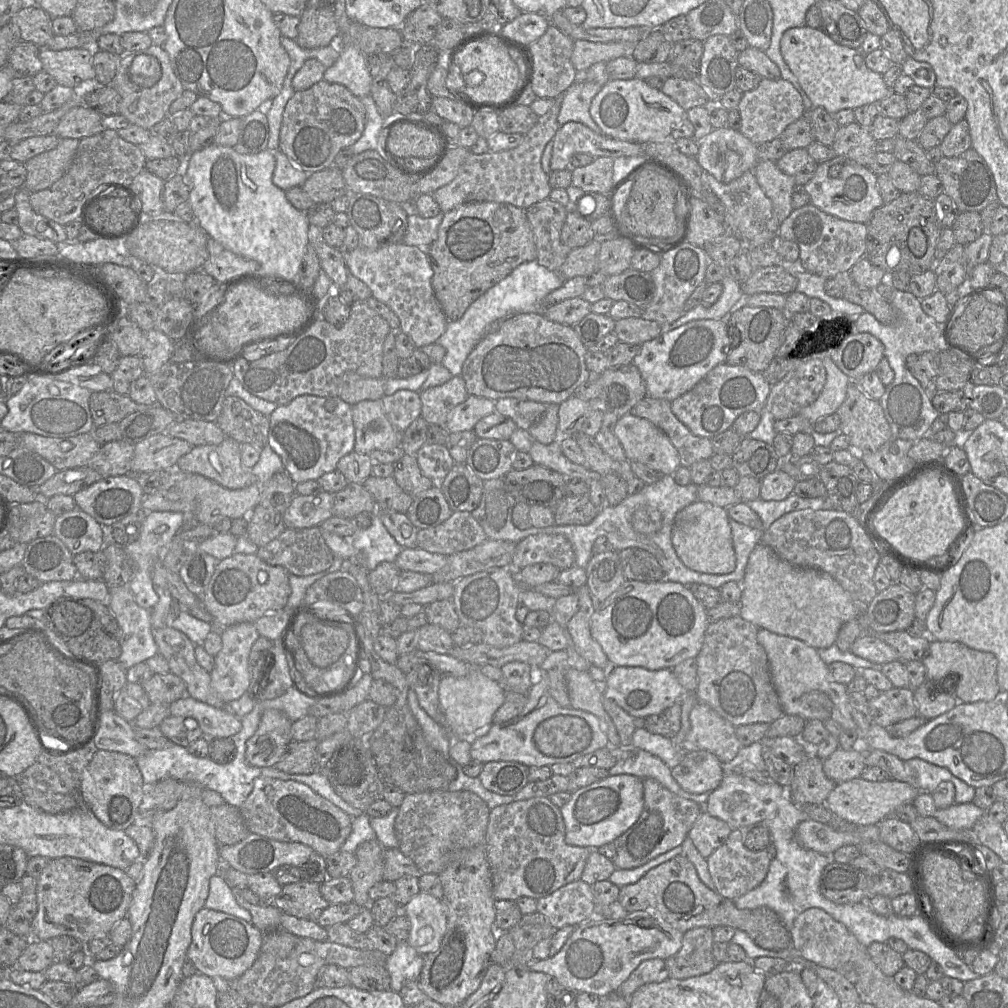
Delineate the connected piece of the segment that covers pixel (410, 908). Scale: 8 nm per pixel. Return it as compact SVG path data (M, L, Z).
M419 892L401 907L411 928L407 943L422 956L436 951L446 932L447 915L442 899Z

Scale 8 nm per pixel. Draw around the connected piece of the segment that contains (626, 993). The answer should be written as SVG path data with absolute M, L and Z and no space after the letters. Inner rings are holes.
M652 958L644 960L621 984L617 992L626 999L629 999L642 985L662 982L669 977L668 968L664 959Z

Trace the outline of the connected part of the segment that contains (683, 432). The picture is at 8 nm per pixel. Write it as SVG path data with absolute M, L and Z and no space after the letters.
M646 396L631 409L630 414L647 419L661 429L677 449L683 467L690 468L695 462L714 455L711 439L691 433L674 415L668 400Z

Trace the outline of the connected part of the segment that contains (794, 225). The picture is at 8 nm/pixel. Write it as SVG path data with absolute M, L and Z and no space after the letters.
M811 203L793 209L778 227L779 236L796 243L799 247L799 260L796 267L824 278L850 272L852 267L864 257L866 233L866 224L841 220Z

